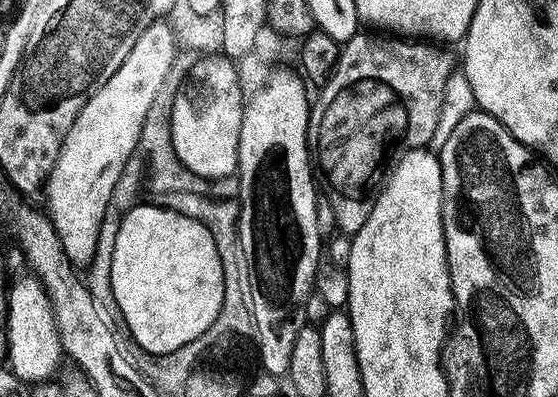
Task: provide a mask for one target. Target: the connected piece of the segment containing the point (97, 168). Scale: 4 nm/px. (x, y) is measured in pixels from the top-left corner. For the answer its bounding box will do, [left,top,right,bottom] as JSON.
[44,19,174,266]

